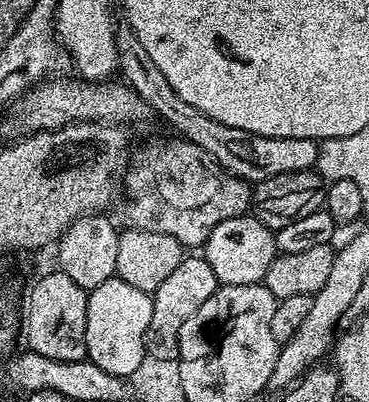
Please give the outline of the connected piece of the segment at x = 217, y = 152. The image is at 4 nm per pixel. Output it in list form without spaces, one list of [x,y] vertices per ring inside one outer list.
[[[128,26],[119,27],[115,31],[117,38],[117,71],[125,84],[145,100],[168,125],[172,126],[181,139],[194,144],[213,163],[222,167],[222,171],[232,176],[239,176],[247,182],[257,182],[276,178],[280,174],[311,171],[318,163],[319,141],[308,138],[268,138],[260,134],[252,134],[248,130],[236,130],[236,126],[224,126],[224,122],[216,122],[207,115],[201,114],[194,106],[184,102],[168,85],[164,74],[155,69],[155,63],[143,50],[140,40],[136,38]]]

